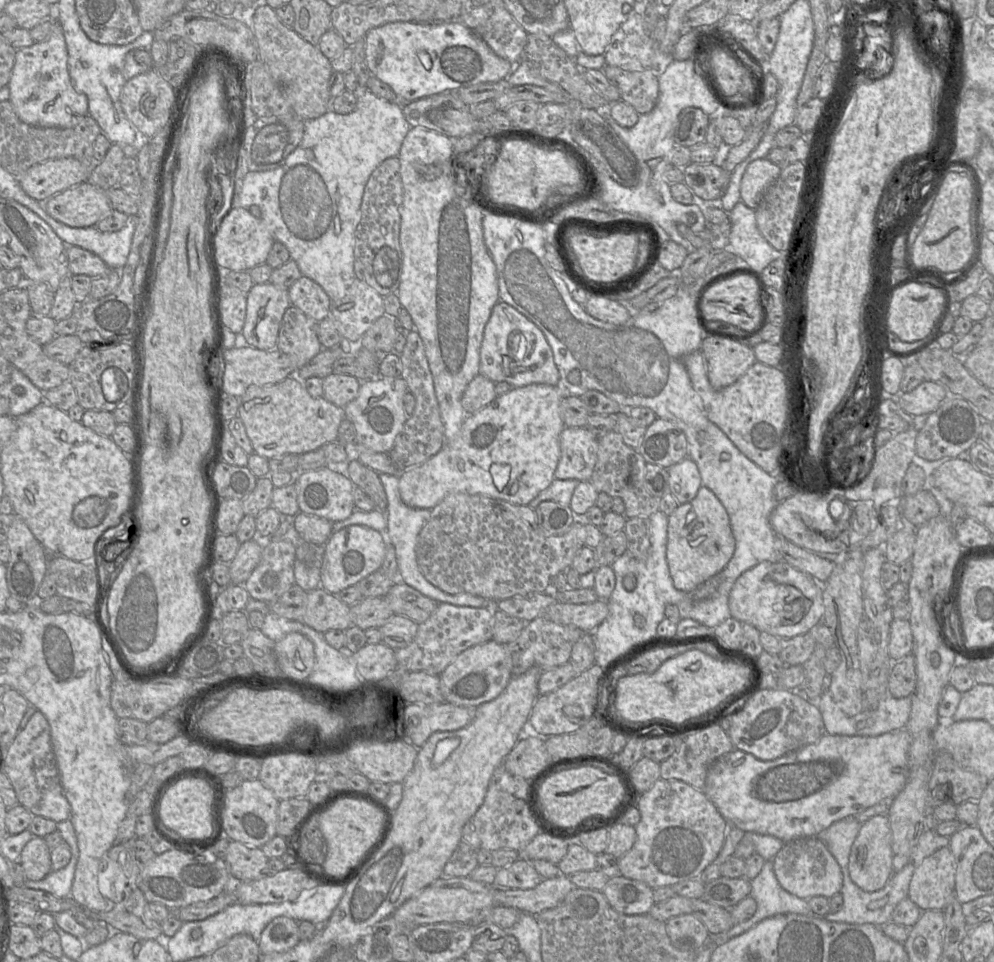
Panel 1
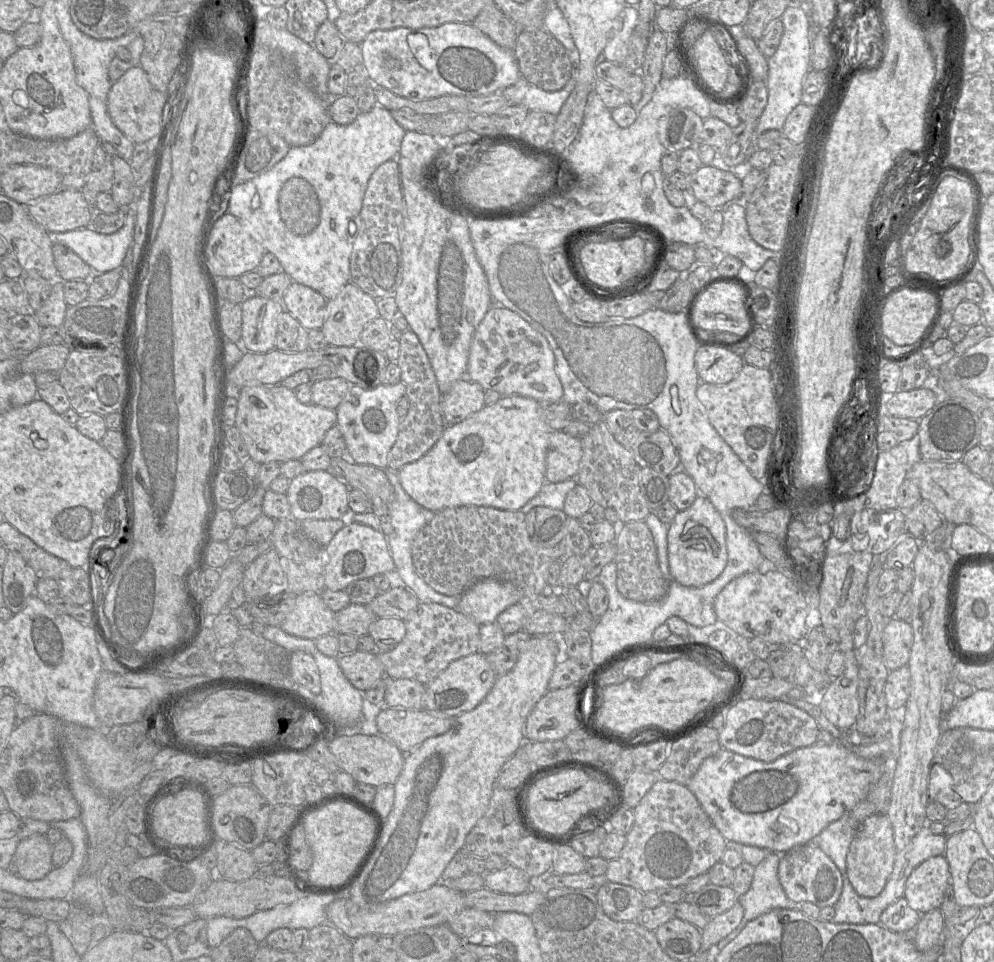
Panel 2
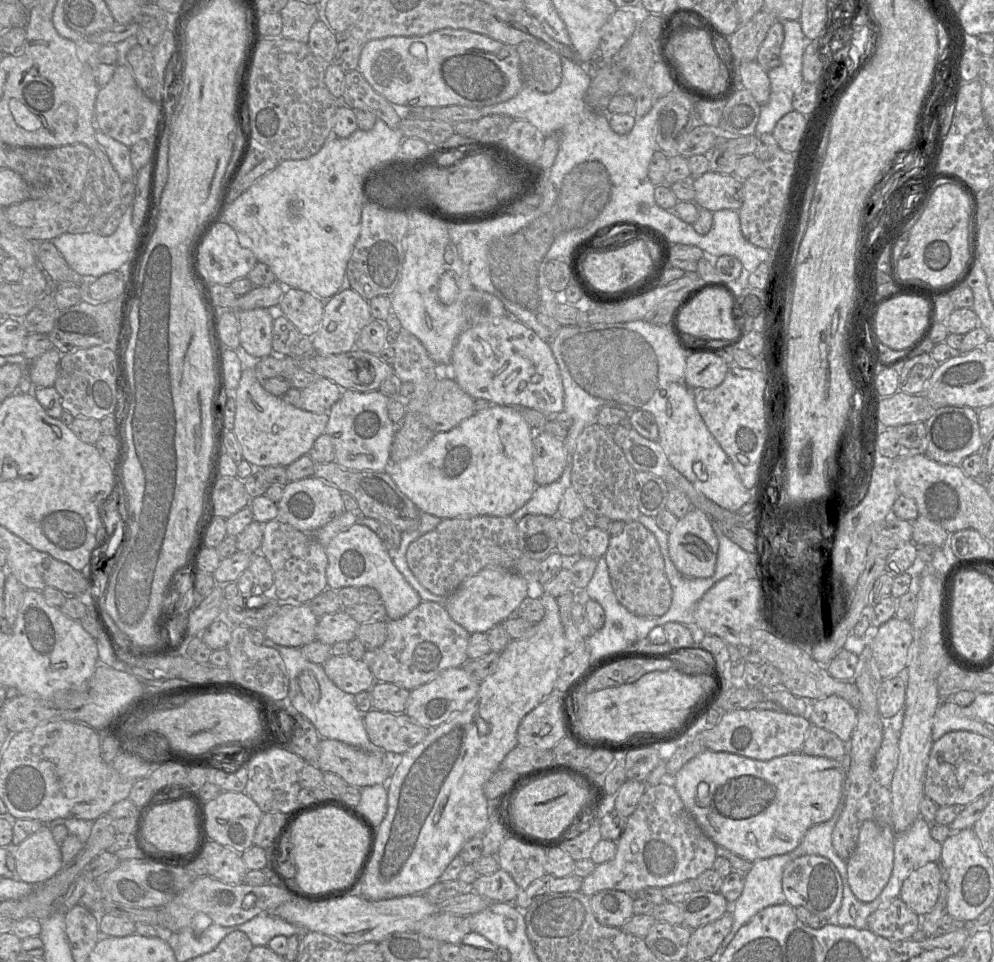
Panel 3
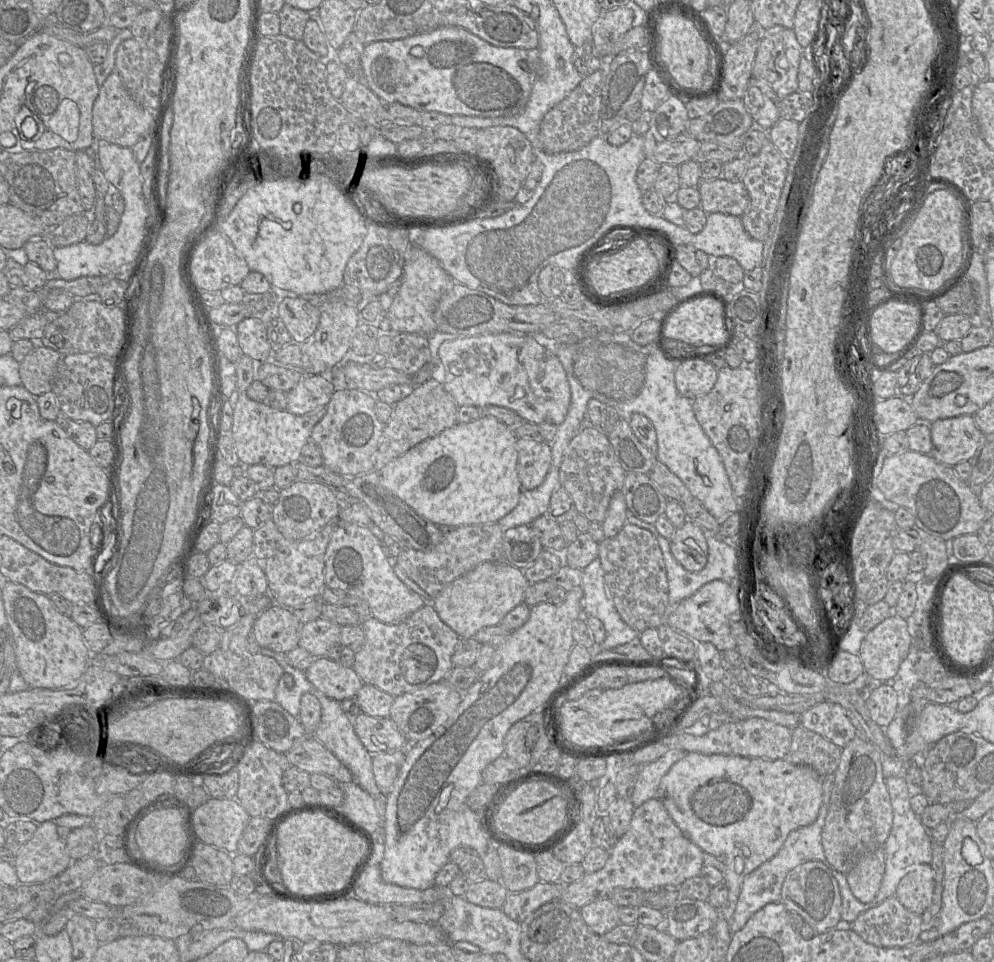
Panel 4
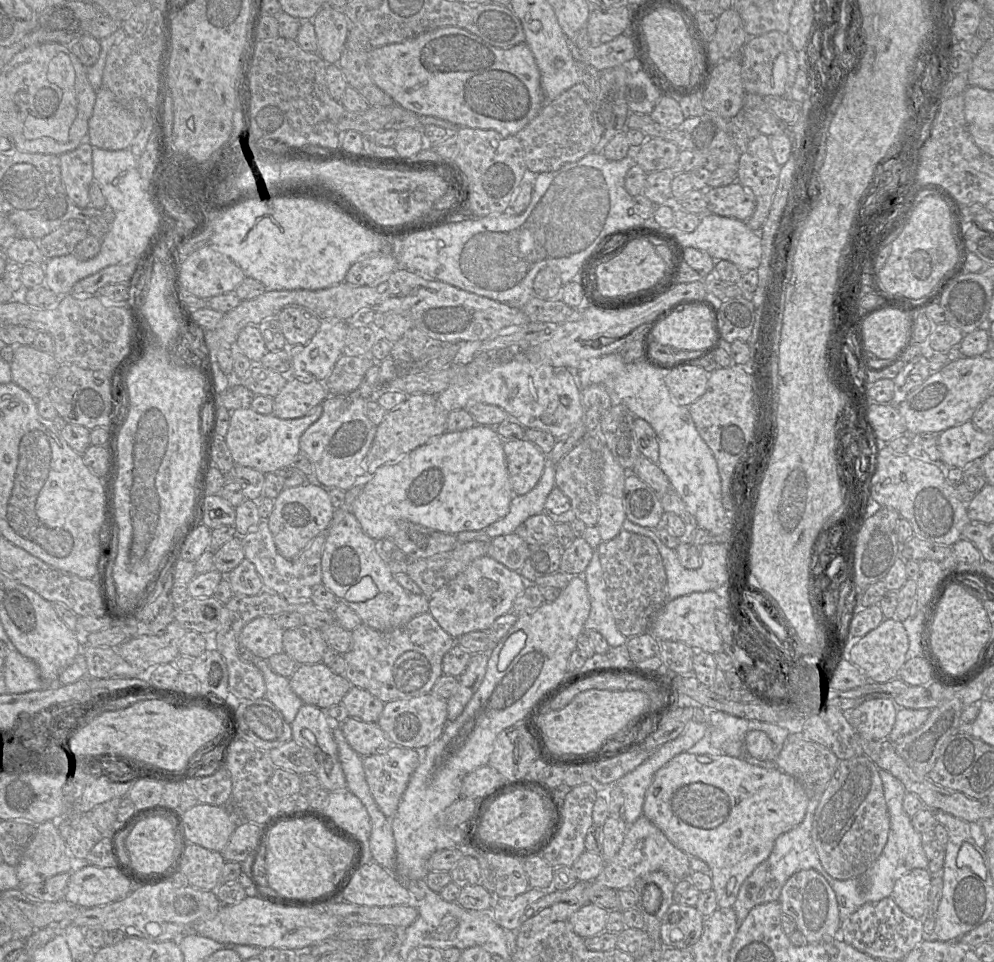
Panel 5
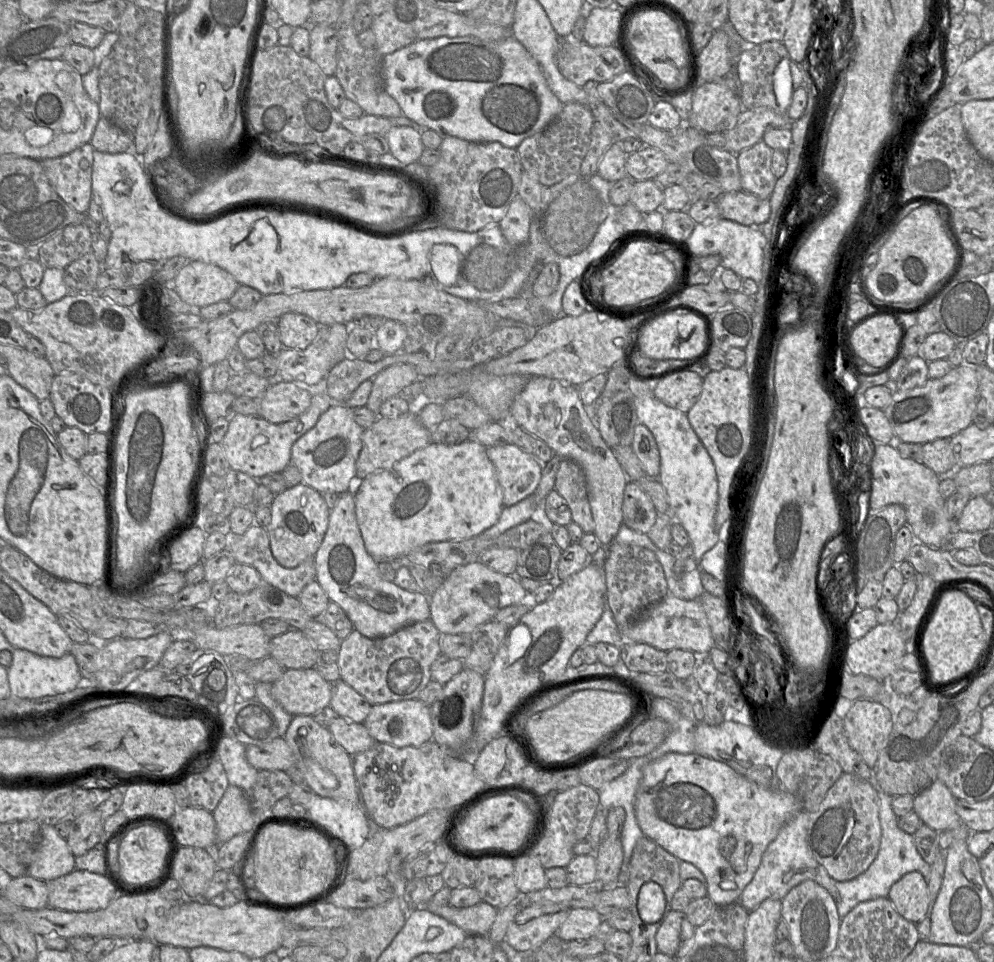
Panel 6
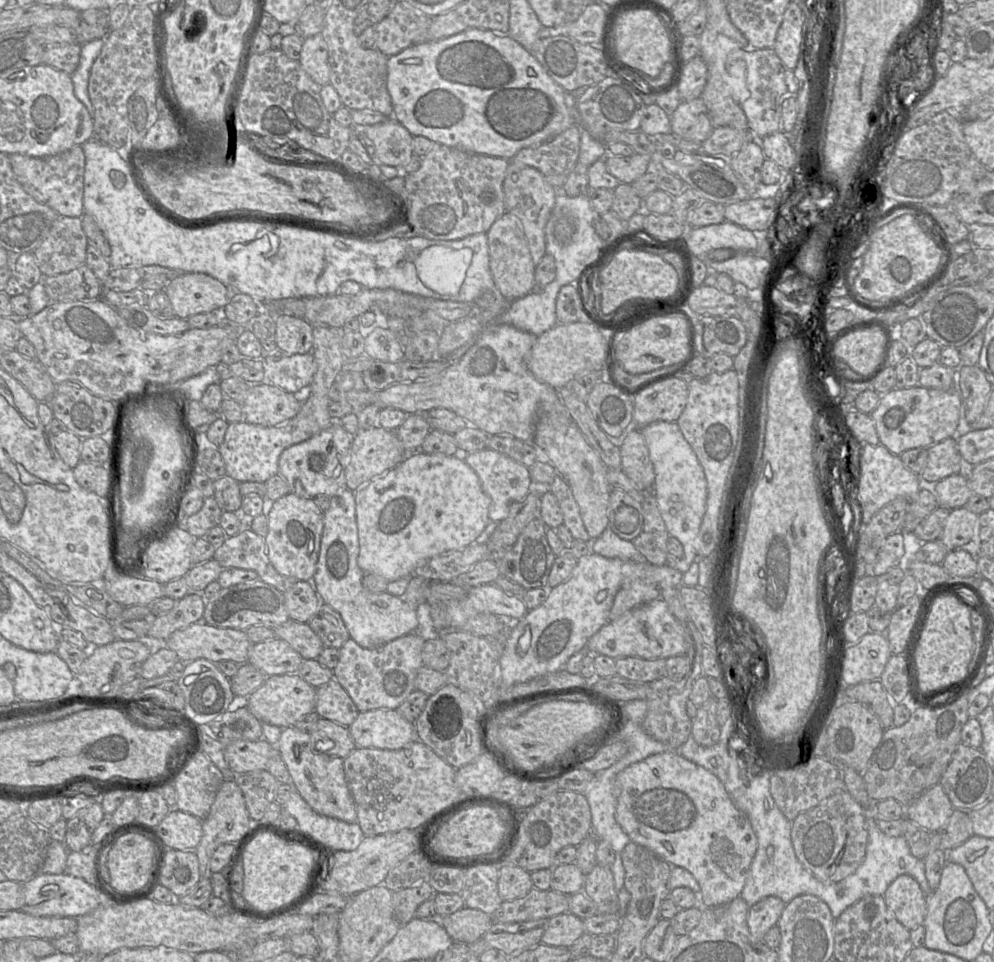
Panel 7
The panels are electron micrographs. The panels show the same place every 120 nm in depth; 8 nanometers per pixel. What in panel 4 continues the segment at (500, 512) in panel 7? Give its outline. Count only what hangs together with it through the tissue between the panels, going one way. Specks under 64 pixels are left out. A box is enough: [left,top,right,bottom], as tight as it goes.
[517,439,552,490]

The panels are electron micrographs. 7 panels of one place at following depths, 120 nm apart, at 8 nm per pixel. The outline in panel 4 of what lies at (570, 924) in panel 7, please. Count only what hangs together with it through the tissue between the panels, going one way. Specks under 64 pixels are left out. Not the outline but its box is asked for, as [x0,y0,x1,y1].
[580,897,620,936]

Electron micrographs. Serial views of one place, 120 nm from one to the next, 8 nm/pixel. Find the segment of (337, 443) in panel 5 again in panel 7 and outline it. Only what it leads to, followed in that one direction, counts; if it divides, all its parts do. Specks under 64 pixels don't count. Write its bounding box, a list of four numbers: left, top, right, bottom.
[278,421,354,499]

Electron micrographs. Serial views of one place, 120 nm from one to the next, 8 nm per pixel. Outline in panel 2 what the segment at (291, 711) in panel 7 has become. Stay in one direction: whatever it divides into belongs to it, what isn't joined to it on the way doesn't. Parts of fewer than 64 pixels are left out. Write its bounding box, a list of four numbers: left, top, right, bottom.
[338,651,385,692]

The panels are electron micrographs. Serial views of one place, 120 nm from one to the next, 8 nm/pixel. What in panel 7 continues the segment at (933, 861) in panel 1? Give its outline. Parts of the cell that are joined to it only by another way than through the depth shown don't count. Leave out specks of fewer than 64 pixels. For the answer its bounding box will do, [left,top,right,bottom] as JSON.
[883,875,927,930]

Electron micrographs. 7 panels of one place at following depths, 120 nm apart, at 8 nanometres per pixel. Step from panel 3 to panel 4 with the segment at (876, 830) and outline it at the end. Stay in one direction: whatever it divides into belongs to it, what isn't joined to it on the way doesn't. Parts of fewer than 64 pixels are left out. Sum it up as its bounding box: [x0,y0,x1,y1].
[847,847,885,903]

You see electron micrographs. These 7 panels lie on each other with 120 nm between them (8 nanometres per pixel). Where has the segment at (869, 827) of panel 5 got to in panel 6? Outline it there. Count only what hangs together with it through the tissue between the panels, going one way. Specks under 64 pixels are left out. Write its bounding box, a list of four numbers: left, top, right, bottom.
[808,772,881,881]

